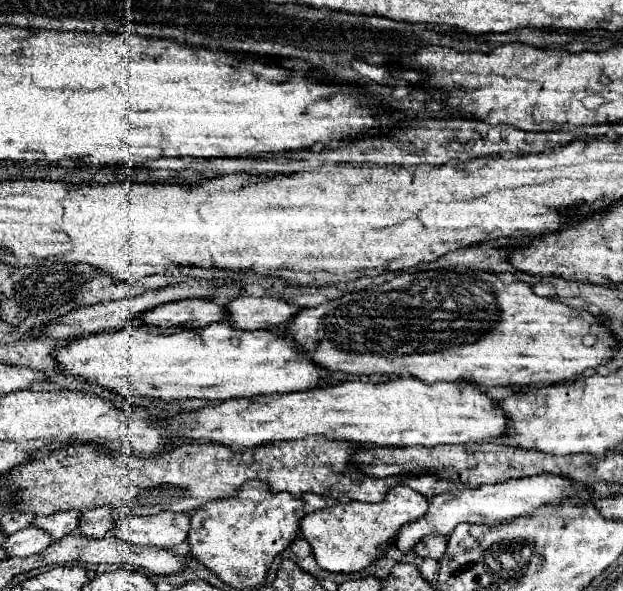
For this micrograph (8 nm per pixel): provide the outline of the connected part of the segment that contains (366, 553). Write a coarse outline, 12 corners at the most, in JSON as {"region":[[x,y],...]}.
{"region":[[400,483],[380,503],[304,515],[316,563],[356,573],[394,545],[428,501]]}

